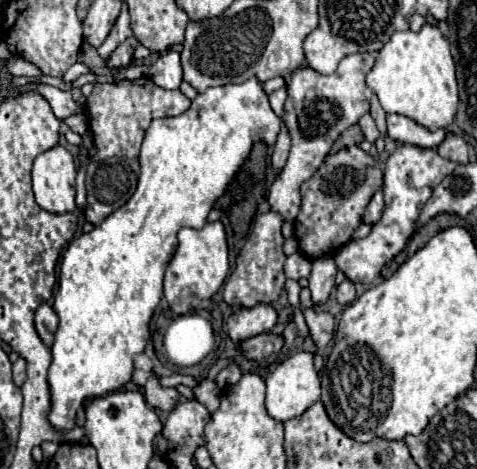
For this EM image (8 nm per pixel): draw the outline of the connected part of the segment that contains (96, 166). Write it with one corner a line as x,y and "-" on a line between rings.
150,78
124,80
120,84
96,84
86,98
88,130
96,152
86,170
86,206
84,216
98,226
106,216
124,206
136,190
138,182
138,152
146,128
154,118
178,116
188,110
190,100
180,90
164,90

